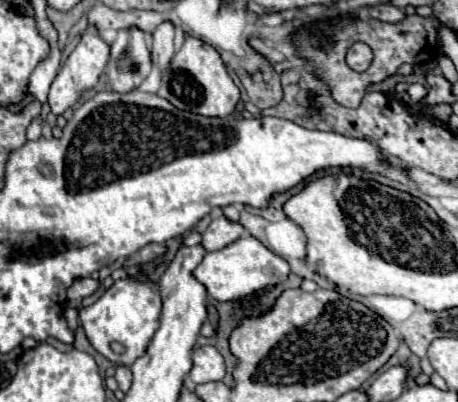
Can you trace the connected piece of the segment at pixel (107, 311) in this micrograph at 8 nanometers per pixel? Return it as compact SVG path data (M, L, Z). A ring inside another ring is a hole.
M128 278L128 280L116 280L112 288L108 288L92 306L80 308L80 320L88 340L102 356L106 356L116 364L130 366L138 356L144 354L150 338L158 330L160 310L162 310L162 298L158 284L152 282L150 278ZM112 342L120 342L124 346L124 352L122 354L112 352L110 348Z

